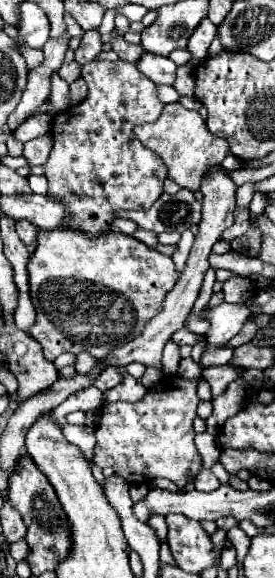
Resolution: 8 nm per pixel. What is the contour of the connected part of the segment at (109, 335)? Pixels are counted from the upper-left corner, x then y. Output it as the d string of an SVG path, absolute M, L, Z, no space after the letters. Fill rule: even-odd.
M37 229L37 247L27 263L29 295L37 311L37 321L29 329L49 361L61 353L79 355L83 351L97 359L105 359L115 347L127 343L127 335L137 335L163 309L163 299L175 287L179 273L173 259L147 247L131 235L119 231L103 231L103 235L87 235L75 229Z

